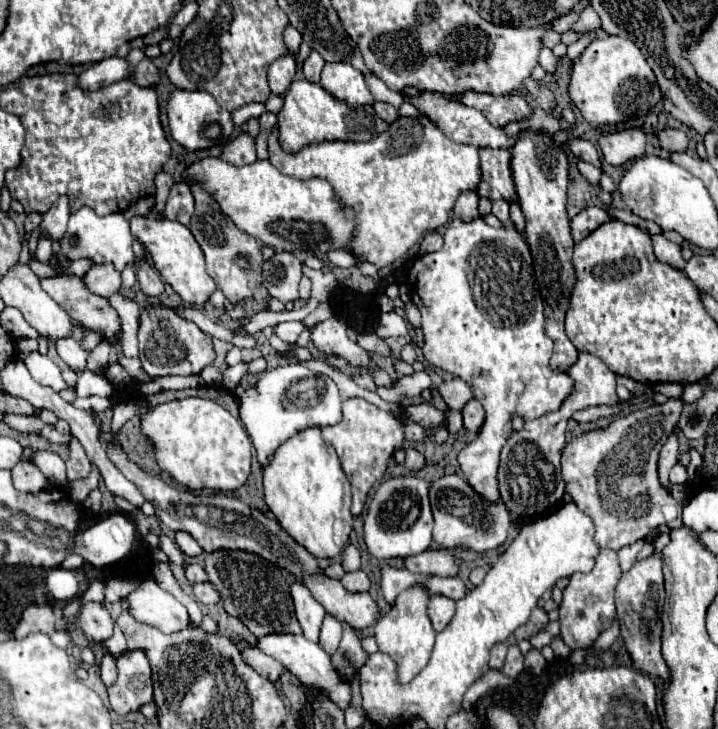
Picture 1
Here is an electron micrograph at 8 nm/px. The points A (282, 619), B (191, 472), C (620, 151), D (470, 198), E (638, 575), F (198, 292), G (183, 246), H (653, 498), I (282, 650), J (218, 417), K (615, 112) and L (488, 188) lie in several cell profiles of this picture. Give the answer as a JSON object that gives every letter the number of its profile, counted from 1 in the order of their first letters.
{"A":1,"B":2,"C":3,"D":4,"E":5,"F":6,"G":6,"H":7,"I":8,"J":2,"K":9,"L":10}

